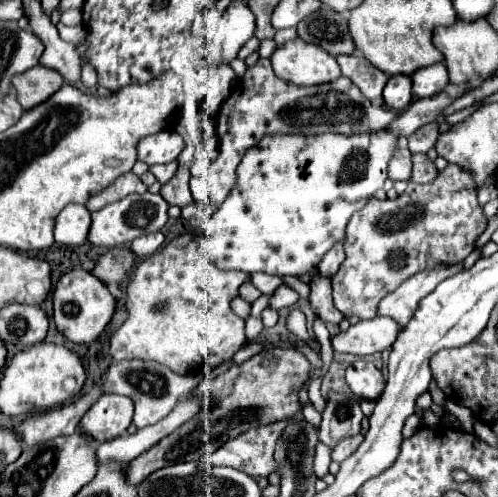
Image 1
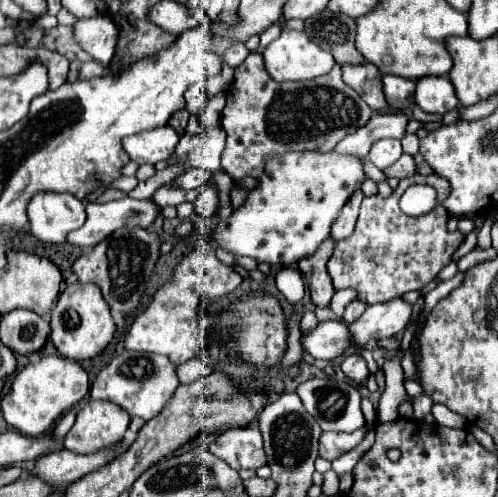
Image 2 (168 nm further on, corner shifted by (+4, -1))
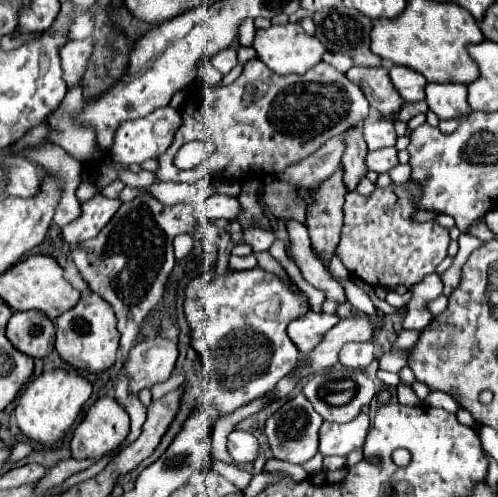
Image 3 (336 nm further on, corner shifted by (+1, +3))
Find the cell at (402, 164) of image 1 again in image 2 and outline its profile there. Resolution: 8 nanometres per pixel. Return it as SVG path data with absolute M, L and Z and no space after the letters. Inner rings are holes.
M378 139L368 153L368 161L372 161L378 169L388 167L390 163L396 163L396 159L402 155L400 139Z

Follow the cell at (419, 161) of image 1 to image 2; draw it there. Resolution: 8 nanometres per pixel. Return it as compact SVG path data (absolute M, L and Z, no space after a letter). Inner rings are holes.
M402 153L402 157L400 157L400 159L398 159L394 165L390 165L390 167L382 169L382 173L384 173L386 177L406 179L406 177L410 177L410 175L414 175L414 173L416 173L416 167L414 167L414 159L412 159L410 155Z

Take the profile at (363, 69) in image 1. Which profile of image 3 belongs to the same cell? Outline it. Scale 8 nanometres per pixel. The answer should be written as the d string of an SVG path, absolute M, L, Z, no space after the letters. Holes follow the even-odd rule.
M385 65L379 67L351 67L347 73L349 81L359 85L359 89L365 93L369 105L379 111L383 117L395 115L401 105L405 103L401 95L395 91L391 79L389 79L389 69Z

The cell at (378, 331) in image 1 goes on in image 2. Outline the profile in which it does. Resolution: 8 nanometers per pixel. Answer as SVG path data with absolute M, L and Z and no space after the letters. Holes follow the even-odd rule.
M320 321L302 339L308 355L320 361L336 361L348 347L348 327L342 321Z

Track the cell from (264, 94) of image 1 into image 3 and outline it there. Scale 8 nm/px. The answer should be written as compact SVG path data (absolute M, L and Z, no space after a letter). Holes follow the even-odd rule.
M251 59L243 67L243 73L233 81L231 85L217 87L217 89L191 89L185 97L185 103L181 105L181 117L183 125L175 133L173 145L159 157L159 169L155 171L161 181L187 181L197 183L203 177L221 177L229 181L249 181L249 179L263 179L267 175L279 175L287 167L297 165L301 159L315 153L327 139L347 133L353 127L361 127L365 117L369 115L369 103L363 95L363 91L351 83L345 73L335 69L329 63L317 63L311 71L305 75L277 75L261 63L261 59ZM189 141L213 141L215 153L199 163L197 167L183 171L173 165L173 157L179 151L181 145Z

